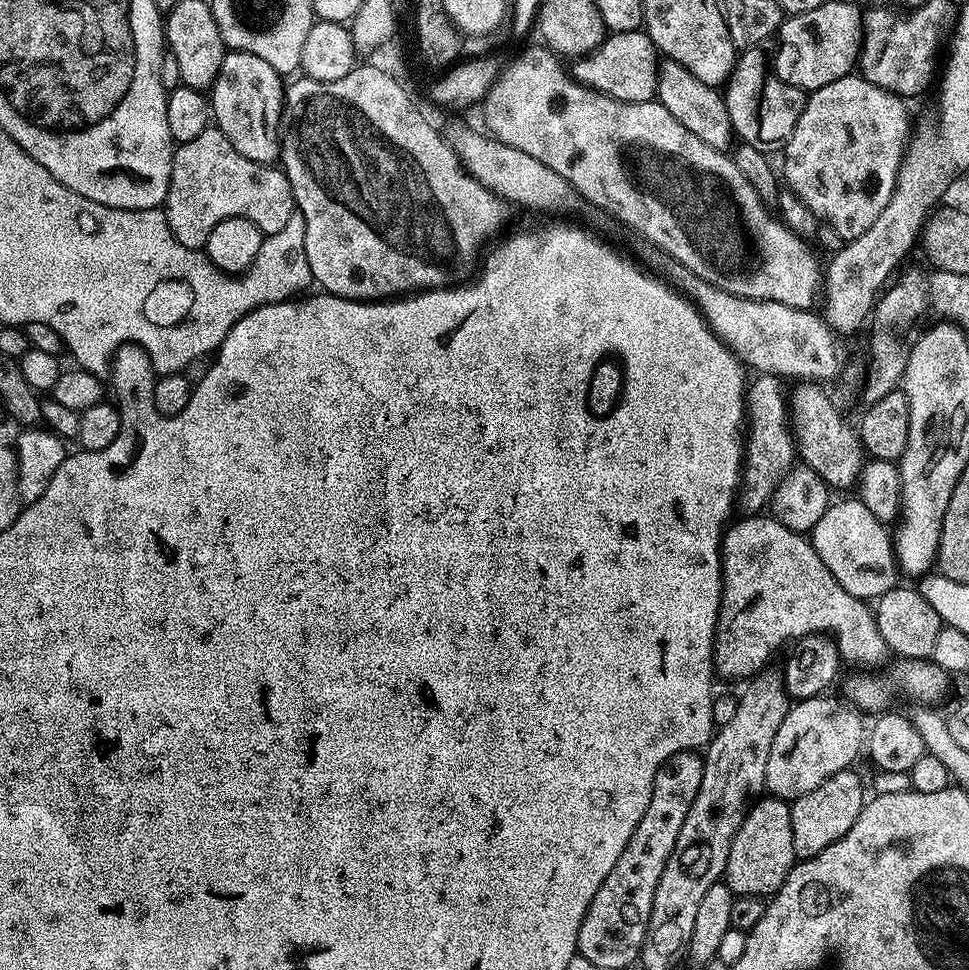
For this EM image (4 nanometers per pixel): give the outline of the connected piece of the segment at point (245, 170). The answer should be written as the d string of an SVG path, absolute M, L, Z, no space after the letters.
M209 126L190 142L179 145L172 154L170 186L163 202L166 222L182 246L203 249L210 230L226 218L246 216L265 236L278 234L297 211L296 199L283 167L255 164L238 154L220 129Z

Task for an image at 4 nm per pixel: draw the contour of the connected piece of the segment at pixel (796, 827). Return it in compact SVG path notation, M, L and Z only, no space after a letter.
M856 770L834 774L830 778L826 778L826 782L822 782L822 786L810 790L810 794L802 794L802 798L791 801L794 854L797 861L814 858L818 854L822 854L822 850L826 850L826 846L838 842L838 838L842 838L842 834L846 834L846 830L850 830L850 826L854 826L865 803L864 784L860 781Z

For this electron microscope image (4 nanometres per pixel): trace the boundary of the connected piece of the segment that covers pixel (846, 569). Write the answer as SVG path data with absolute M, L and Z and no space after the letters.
M852 498L852 500L831 503L811 530L810 539L815 552L838 584L852 597L874 600L895 585L894 544L889 531L887 534L885 528L887 527L880 520L874 518L874 514L870 510L866 509L864 503L858 498Z

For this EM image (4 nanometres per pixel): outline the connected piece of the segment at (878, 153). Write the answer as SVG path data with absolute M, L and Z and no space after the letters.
M859 74L843 76L838 82L830 82L830 86L822 86L817 92L811 93L804 101L804 109L798 118L798 126L794 126L794 134L790 134L787 144L782 149L784 156L784 172L782 168L782 180L788 188L805 204L807 211L815 216L817 221L832 224L832 228L841 236L841 241L847 242L866 234L870 226L874 226L874 218L886 210L886 202L890 202L890 194L896 185L896 175L900 169L900 159L904 156L905 145L910 135L910 120L908 124L908 112L904 109L905 101L896 93L890 92L878 85L871 84Z

